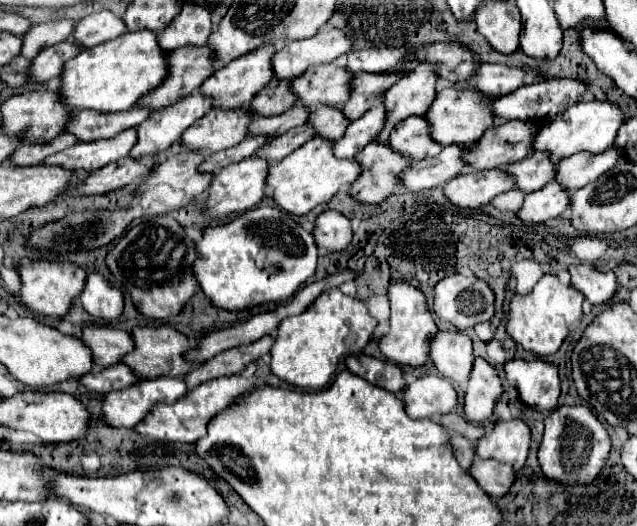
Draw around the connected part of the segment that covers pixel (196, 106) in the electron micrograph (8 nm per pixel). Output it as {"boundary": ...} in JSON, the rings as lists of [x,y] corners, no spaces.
{"boundary":[[[193,92],[177,104],[149,114],[149,118],[137,126],[137,144],[131,148],[129,156],[135,160],[143,156],[157,156],[175,144],[179,136],[209,110],[211,98],[201,92]]]}

